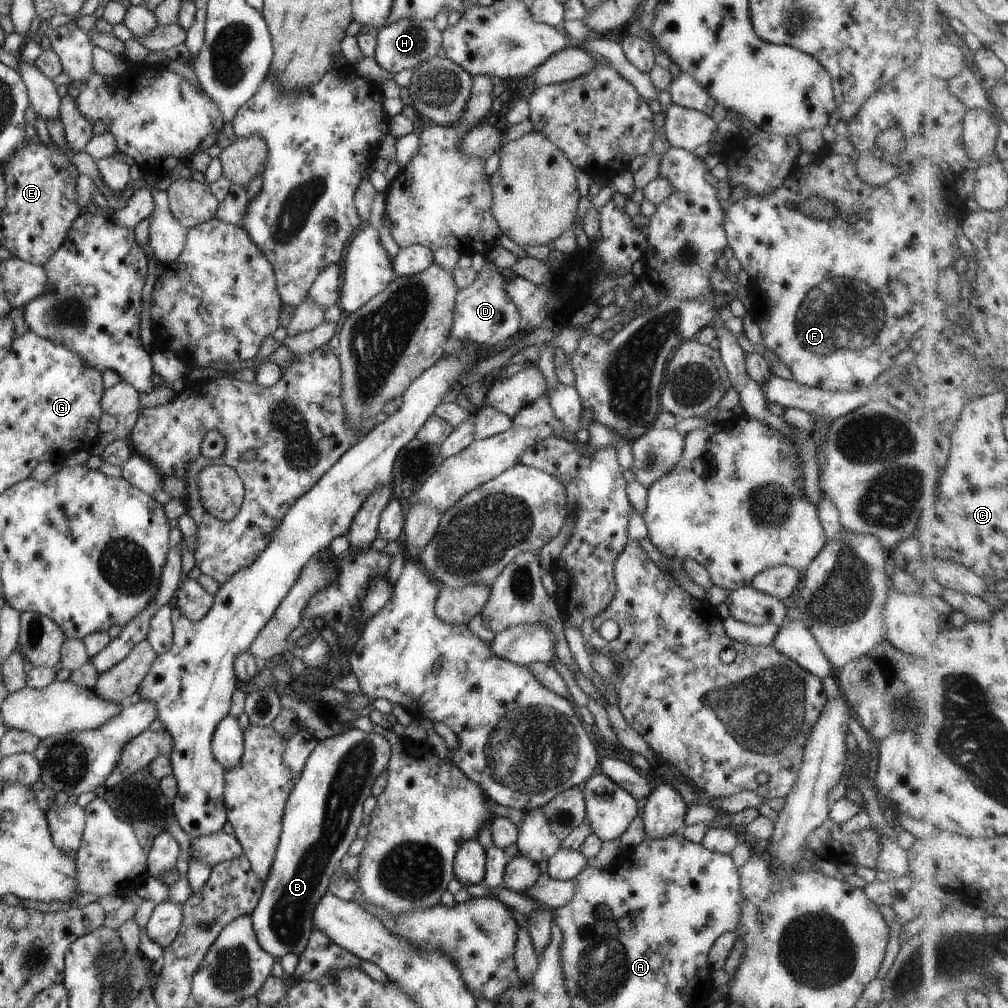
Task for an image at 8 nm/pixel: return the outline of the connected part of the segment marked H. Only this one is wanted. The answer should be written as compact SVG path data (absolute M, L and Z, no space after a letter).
M400 18L400 20L383 27L378 34L375 34L375 38L377 46L374 60L381 69L396 74L404 69L413 69L434 58L443 48L444 34L438 30L434 19L408 20L408 18Z

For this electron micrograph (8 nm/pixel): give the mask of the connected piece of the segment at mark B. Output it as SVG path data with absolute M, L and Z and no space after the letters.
M352 727L318 740L318 745L306 760L304 770L285 804L278 849L268 880L264 883L263 894L252 915L257 942L274 958L282 959L289 953L299 956L306 950L314 926L314 910L327 892L334 870L357 839L357 830L363 826L364 801L371 796L372 785L387 768L390 758L391 745L386 738Z

